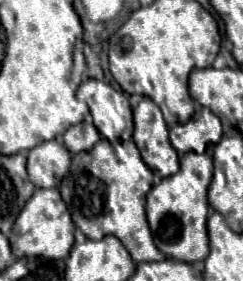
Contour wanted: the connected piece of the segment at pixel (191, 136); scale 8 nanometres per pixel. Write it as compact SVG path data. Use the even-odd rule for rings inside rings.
M200 108L186 124L178 124L170 128L170 142L178 154L184 152L198 152L204 154L210 144L218 144L222 138L222 124L220 118Z

